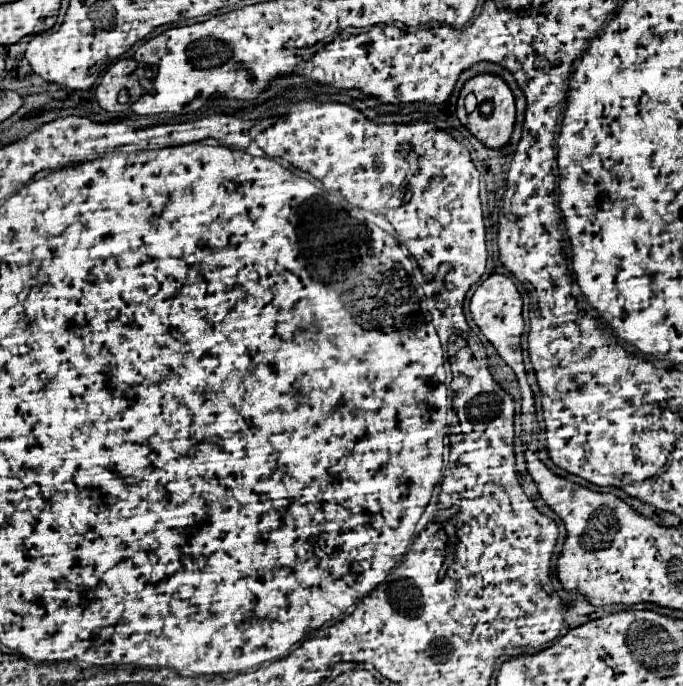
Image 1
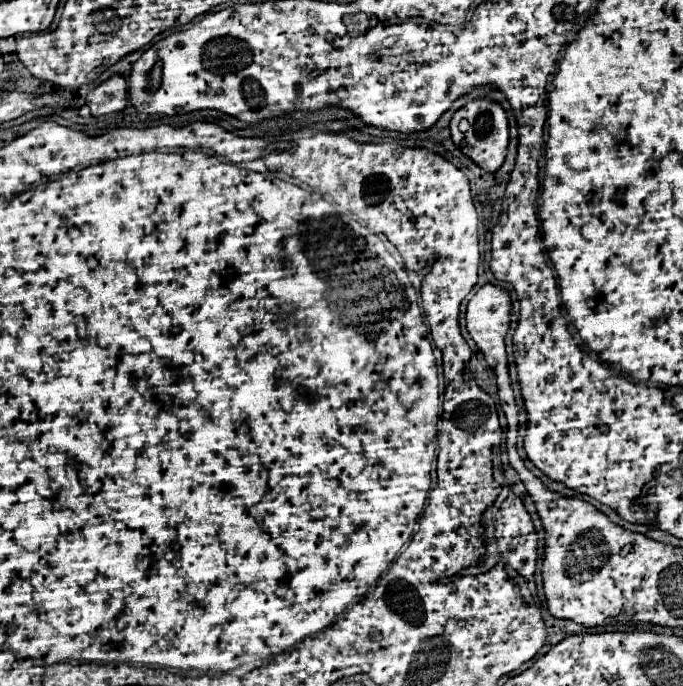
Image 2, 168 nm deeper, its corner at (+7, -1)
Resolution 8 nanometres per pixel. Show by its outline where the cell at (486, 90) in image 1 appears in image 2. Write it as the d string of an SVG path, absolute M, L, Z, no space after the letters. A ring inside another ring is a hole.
M475 99L467 103L463 109L455 111L451 119L451 139L461 149L461 153L469 157L475 165L479 165L487 173L495 173L503 165L507 155L507 145L509 145L509 127L507 127L505 111L501 109L499 103L491 103L485 99ZM461 119L467 119L471 123L471 129L467 133L461 133L457 129Z

